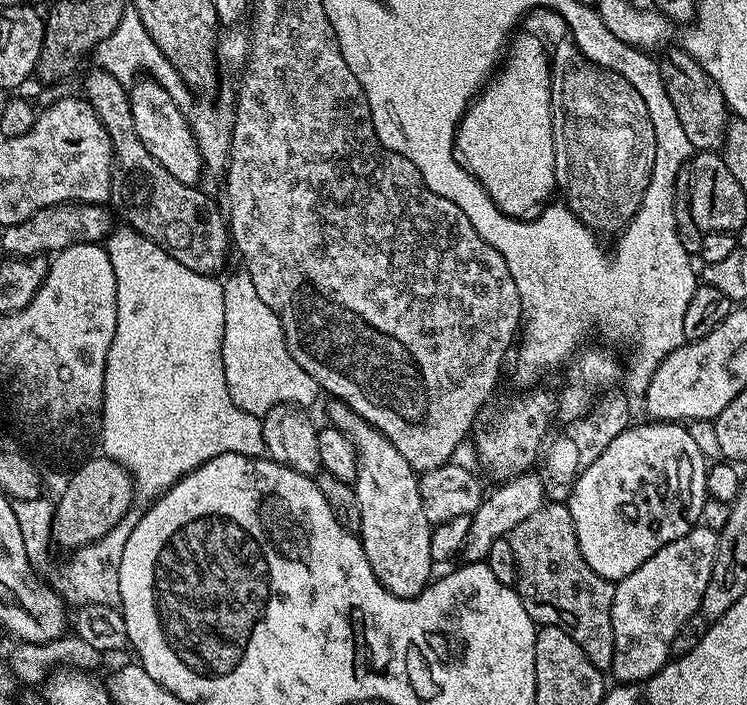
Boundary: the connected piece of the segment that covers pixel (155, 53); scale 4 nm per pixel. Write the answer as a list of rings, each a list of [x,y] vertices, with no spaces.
[[[128,7],[122,16],[122,21],[115,27],[113,34],[103,39],[96,49],[94,49],[95,56],[95,65],[112,74],[116,80],[125,86],[134,84],[143,74],[148,75],[166,90],[170,98],[174,99],[174,104],[185,115],[190,116],[192,114],[196,105],[196,98],[193,91],[181,76],[177,74],[173,64],[158,49],[154,40],[150,38],[150,34],[146,32],[145,26],[142,25],[142,20],[136,8]]]

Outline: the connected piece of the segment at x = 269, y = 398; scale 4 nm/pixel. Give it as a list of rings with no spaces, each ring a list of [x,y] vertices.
[[[239,271],[223,281],[222,356],[230,398],[239,409],[261,418],[279,406],[310,408],[321,388],[290,354],[281,320],[259,297],[248,271]]]

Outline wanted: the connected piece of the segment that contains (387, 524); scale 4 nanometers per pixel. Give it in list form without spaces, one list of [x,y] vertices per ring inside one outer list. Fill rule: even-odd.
[[[329,399],[327,423],[350,438],[356,447],[358,510],[362,510],[359,538],[374,578],[403,600],[413,600],[433,579],[434,561],[430,554],[433,525],[422,510],[418,473],[398,454],[398,446],[387,440],[370,422],[366,422],[349,404]]]

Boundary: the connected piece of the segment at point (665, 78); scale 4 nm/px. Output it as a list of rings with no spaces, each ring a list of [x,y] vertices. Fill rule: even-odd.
[[[683,50],[666,53],[664,60],[659,61],[659,66],[664,89],[666,94],[670,94],[674,114],[678,114],[682,129],[690,138],[690,146],[696,152],[714,152],[723,149],[730,109],[714,78],[710,78],[710,74],[706,74],[706,70],[698,66],[696,59]]]

